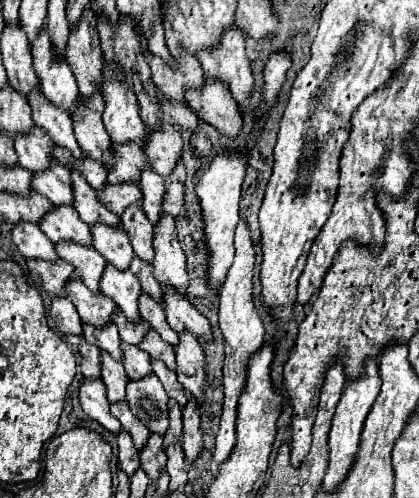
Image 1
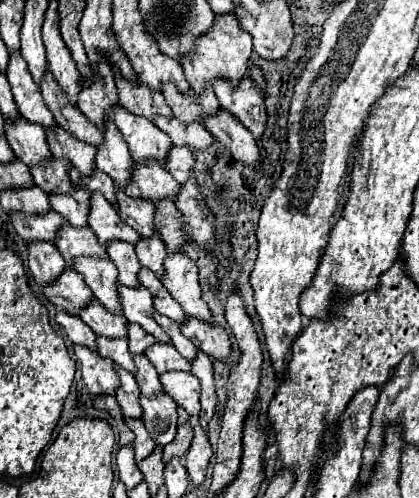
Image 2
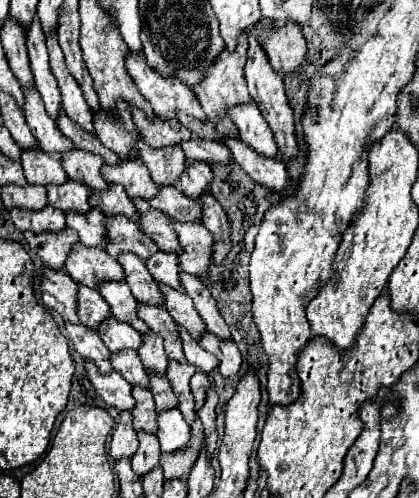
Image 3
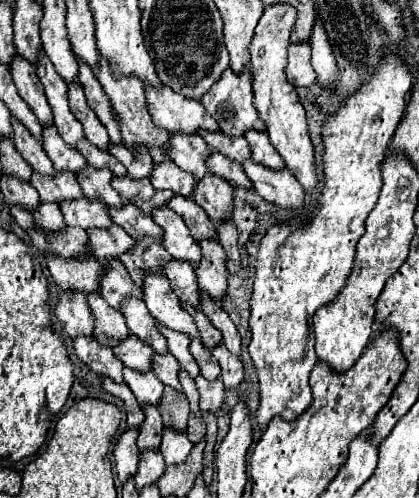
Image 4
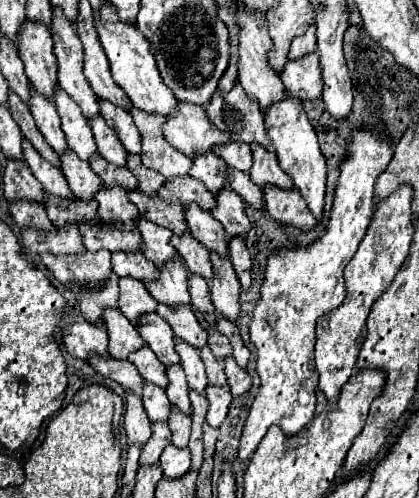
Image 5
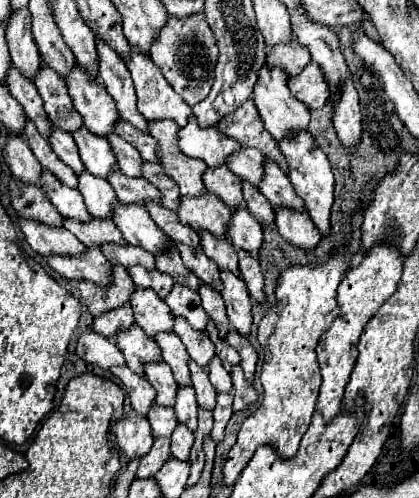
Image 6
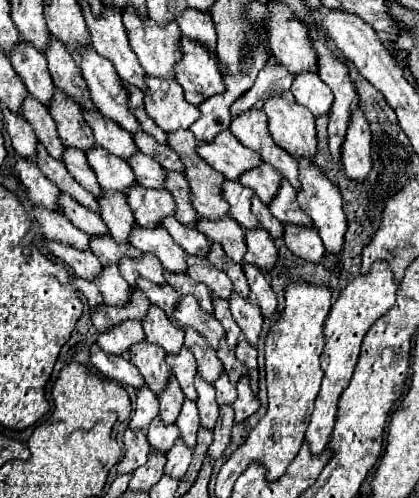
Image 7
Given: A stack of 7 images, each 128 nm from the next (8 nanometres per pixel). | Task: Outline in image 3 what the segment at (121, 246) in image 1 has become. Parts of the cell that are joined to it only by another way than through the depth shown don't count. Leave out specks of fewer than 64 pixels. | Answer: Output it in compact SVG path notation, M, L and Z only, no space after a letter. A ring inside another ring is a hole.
M124 254L118 260L126 272L126 284L130 286L134 298L140 304L150 304L150 306L164 306L166 298L160 292L160 284L152 278L152 274L146 268L146 262L140 260L134 254Z

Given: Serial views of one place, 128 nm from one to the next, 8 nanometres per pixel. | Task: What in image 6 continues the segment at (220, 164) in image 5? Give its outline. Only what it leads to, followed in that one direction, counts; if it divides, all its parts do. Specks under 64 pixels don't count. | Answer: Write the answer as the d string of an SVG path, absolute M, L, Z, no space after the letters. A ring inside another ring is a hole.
M226 166L224 168L210 168L204 174L204 186L208 192L216 194L232 212L242 204L242 180L230 172Z

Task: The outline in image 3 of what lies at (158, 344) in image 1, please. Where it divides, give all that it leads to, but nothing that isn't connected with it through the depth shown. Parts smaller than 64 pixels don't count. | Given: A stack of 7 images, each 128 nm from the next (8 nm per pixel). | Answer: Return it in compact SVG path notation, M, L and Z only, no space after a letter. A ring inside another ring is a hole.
M170 360L168 364L168 380L180 400L180 412L184 416L184 420L188 420L188 424L194 424L196 420L196 410L194 410L194 394L190 390L190 378L192 374L196 374L196 368L192 368L192 364L180 364L176 360Z

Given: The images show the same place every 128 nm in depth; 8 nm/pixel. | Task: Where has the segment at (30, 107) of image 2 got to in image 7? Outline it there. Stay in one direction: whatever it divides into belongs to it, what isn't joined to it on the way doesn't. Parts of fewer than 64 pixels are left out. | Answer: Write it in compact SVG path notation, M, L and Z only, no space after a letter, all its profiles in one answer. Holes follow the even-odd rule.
M104 192L100 202L100 216L108 224L112 238L118 244L128 244L130 242L130 232L136 226L136 218L132 208L128 206L124 196L116 196L114 192Z

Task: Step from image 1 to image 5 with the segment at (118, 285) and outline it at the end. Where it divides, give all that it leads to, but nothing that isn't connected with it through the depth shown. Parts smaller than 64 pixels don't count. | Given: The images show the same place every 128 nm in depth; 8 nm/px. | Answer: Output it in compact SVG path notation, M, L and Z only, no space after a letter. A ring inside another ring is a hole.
M176 340L176 352L180 354L182 368L184 368L186 378L188 378L188 386L192 390L196 390L198 394L204 394L204 390L208 386L208 378L206 378L204 364L202 364L198 352L192 346L184 344L182 340Z

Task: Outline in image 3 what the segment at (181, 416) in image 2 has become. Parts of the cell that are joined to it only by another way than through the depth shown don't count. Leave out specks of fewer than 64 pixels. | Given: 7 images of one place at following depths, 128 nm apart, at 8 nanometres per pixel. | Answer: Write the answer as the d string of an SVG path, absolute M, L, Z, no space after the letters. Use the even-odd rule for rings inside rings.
M200 420L190 426L192 428L192 440L188 442L188 448L182 448L182 452L172 452L172 456L162 456L160 458L160 468L164 470L164 480L186 480L194 462L198 460L200 448L204 444L204 428Z

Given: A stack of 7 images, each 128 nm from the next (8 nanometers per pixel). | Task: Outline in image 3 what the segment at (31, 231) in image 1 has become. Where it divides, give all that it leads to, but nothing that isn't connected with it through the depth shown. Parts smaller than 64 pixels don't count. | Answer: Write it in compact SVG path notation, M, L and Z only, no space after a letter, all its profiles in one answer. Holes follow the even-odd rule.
M44 268L40 286L42 286L42 300L48 308L54 308L64 318L64 322L80 324L80 318L76 312L78 284L64 270Z

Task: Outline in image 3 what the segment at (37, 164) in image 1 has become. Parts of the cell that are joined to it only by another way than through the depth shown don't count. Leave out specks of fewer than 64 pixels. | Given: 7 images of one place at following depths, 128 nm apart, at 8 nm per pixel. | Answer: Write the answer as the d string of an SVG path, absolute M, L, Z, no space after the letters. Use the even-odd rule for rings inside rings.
M68 180L62 186L48 186L48 202L62 210L62 212L76 212L76 214L90 214L90 190L74 180Z

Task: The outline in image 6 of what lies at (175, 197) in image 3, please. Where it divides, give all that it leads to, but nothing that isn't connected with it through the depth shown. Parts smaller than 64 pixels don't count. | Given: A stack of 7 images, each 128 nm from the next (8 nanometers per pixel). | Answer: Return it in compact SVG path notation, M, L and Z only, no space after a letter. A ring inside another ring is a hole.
M200 232L200 238L202 238L204 254L210 260L214 260L220 266L220 270L228 270L228 272L238 270L238 256L228 240L218 240L210 232Z

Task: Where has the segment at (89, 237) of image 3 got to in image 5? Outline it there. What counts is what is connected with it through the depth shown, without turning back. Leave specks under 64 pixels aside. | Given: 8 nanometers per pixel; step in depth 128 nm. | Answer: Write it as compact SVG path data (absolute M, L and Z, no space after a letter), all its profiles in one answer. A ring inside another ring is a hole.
M114 252L112 254L112 266L116 268L118 276L132 276L132 278L144 282L144 284L158 278L156 266L144 254Z

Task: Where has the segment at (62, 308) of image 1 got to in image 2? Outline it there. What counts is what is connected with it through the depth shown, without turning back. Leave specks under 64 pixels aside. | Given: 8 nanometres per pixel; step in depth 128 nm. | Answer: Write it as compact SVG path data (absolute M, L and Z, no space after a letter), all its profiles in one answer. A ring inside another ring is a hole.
M60 310L56 314L56 322L58 322L58 326L62 328L62 332L66 334L66 338L72 344L80 344L80 346L90 348L92 352L98 352L98 348L96 348L96 334L78 316L72 316L72 314Z

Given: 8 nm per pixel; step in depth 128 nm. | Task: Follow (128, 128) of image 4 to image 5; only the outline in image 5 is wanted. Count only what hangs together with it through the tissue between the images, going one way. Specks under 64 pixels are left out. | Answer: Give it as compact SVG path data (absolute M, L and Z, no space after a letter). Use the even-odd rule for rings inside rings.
M132 110L134 124L138 126L142 134L142 162L146 168L160 172L166 180L174 180L176 176L188 176L188 170L192 168L192 160L184 156L182 152L176 152L164 136L162 126L166 124L164 116L152 116L140 110Z

